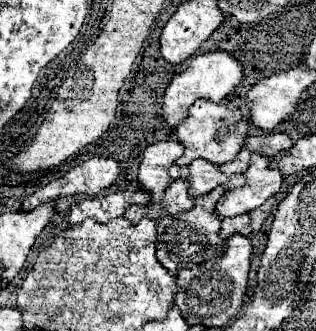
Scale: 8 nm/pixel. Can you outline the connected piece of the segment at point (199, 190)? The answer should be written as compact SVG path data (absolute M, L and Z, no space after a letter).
M194 159L192 161L192 175L188 177L190 181L190 195L192 197L200 197L210 193L212 189L216 189L218 185L226 187L226 189L234 189L246 183L244 175L224 175L220 173L218 165L206 161L206 159Z

